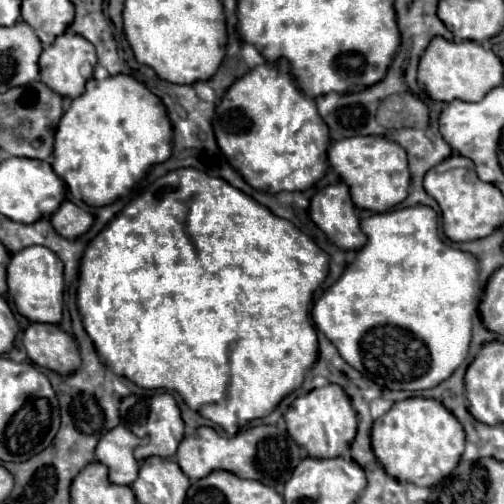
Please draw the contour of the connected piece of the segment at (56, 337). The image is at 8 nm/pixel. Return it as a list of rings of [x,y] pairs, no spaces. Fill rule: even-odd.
[[[30,324],[24,330],[24,348],[34,364],[58,374],[70,374],[80,366],[74,336],[66,334],[58,324]]]

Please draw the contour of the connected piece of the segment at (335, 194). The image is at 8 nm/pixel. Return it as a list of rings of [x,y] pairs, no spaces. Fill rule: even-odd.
[[[332,184],[314,194],[310,218],[342,250],[360,250],[366,244],[346,184]]]

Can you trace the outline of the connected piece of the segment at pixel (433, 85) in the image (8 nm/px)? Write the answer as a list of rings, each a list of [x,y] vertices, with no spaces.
[[[434,38],[420,58],[418,84],[432,100],[480,102],[492,88],[502,84],[502,60],[492,50],[484,50],[478,42],[448,42],[444,38]]]

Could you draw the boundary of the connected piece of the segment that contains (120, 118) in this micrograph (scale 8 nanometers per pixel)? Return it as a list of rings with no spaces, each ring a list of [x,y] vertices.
[[[116,74],[106,80],[90,78],[86,92],[72,100],[72,106],[60,118],[54,142],[54,172],[68,184],[72,196],[80,196],[88,206],[108,206],[128,192],[154,162],[168,160],[172,152],[173,129],[166,108],[142,82],[132,76]]]

